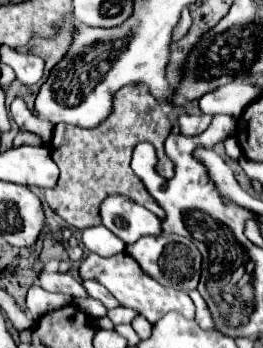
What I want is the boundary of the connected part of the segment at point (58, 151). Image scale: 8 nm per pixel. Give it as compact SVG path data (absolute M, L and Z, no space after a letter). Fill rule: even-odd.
M128 84L114 96L114 112L106 122L102 122L96 128L78 128L78 126L66 126L62 130L62 124L54 128L52 136L52 160L60 168L60 178L56 188L44 190L44 198L50 204L50 208L64 218L74 228L90 228L100 224L98 206L106 196L112 194L124 194L130 196L134 202L142 204L156 216L164 216L158 202L150 196L150 192L144 188L142 180L136 178L136 174L130 168L132 150L138 142L150 142L156 146L160 170L162 174L174 176L174 164L164 152L164 140L172 130L172 122L166 116L166 110L158 104L158 100L142 92L138 84Z

